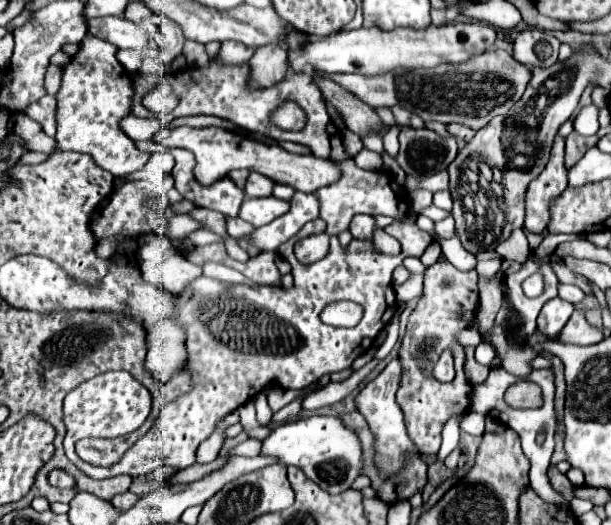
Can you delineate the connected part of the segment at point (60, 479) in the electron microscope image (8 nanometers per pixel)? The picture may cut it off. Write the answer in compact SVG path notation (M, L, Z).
M55 470L49 474L49 482L53 482L55 486L67 486L69 488L73 484L73 478L63 470Z

